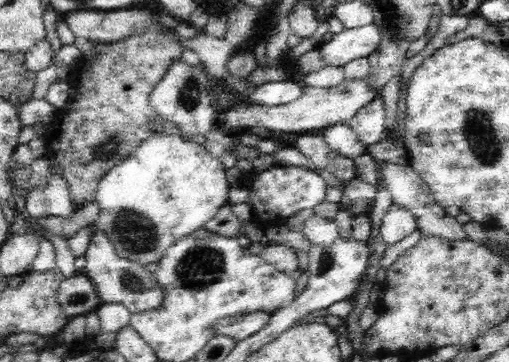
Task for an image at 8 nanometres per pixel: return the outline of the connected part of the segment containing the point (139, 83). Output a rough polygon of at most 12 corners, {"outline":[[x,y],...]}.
{"outline":[[149,26],[67,77],[44,136],[74,207],[145,139],[182,135],[148,99],[184,49]]}

